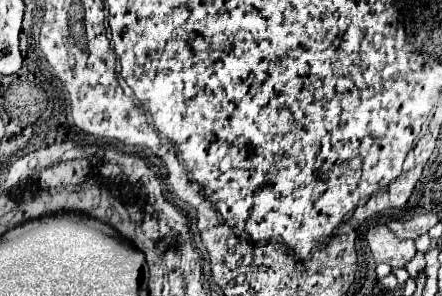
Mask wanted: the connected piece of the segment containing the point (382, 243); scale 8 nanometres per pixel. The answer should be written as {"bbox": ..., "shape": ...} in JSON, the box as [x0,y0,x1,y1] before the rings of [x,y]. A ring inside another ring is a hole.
{"bbox":[367,226,415,268],"shape":[[[373,226],[367,232],[367,242],[377,264],[385,262],[391,268],[403,268],[415,256],[413,240],[399,240],[387,226]]]}

